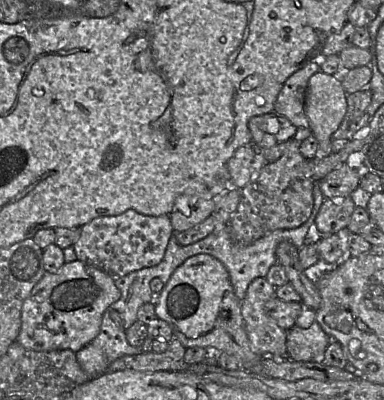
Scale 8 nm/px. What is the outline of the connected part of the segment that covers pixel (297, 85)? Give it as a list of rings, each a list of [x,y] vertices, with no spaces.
[[[319,61],[309,62],[293,73],[284,83],[277,100],[274,112],[286,117],[297,128],[309,128],[305,114],[305,93],[308,81],[320,70]]]

